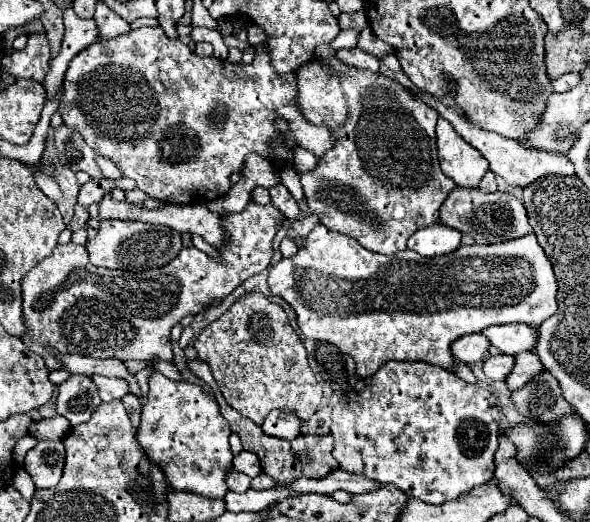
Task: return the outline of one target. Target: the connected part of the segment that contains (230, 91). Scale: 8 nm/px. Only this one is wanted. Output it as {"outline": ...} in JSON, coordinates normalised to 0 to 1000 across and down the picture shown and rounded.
{"outline":[[[266,46],[266,50],[242,50],[236,57],[222,57],[219,65],[208,65],[202,73],[192,73],[192,77],[168,77],[161,80],[158,88],[144,92],[141,100],[134,100],[124,119],[117,123],[114,138],[110,138],[110,153],[107,153],[107,188],[103,188],[103,203],[100,203],[100,215],[107,218],[107,238],[114,238],[117,245],[137,253],[137,261],[144,264],[144,272],[171,299],[192,307],[198,314],[198,322],[208,330],[212,341],[222,341],[232,349],[232,360],[242,364],[249,375],[256,379],[266,379],[266,383],[276,383],[283,391],[351,391],[358,383],[368,383],[375,375],[381,375],[392,360],[392,345],[388,337],[395,330],[405,330],[408,318],[412,318],[412,307],[419,295],[425,291],[436,291],[449,303],[459,303],[459,291],[456,291],[456,268],[473,257],[466,245],[463,245],[463,234],[469,222],[480,222],[486,234],[490,234],[490,245],[493,253],[490,257],[480,257],[486,264],[486,276],[497,284],[497,276],[507,276],[520,287],[527,287],[534,299],[544,299],[551,287],[558,287],[561,280],[561,249],[554,249],[551,241],[531,241],[524,234],[514,230],[514,222],[507,218],[503,211],[503,195],[500,195],[500,180],[503,180],[503,157],[500,157],[500,138],[497,142],[483,142],[483,146],[473,146],[473,142],[463,142],[459,126],[456,126],[456,107],[449,103],[449,92],[446,84],[439,84],[436,92],[436,107],[429,115],[429,123],[415,126],[415,123],[392,123],[385,115],[368,115],[364,107],[354,107],[354,111],[334,111],[327,103],[327,96],[310,84],[310,80],[290,80],[276,54]]]}

